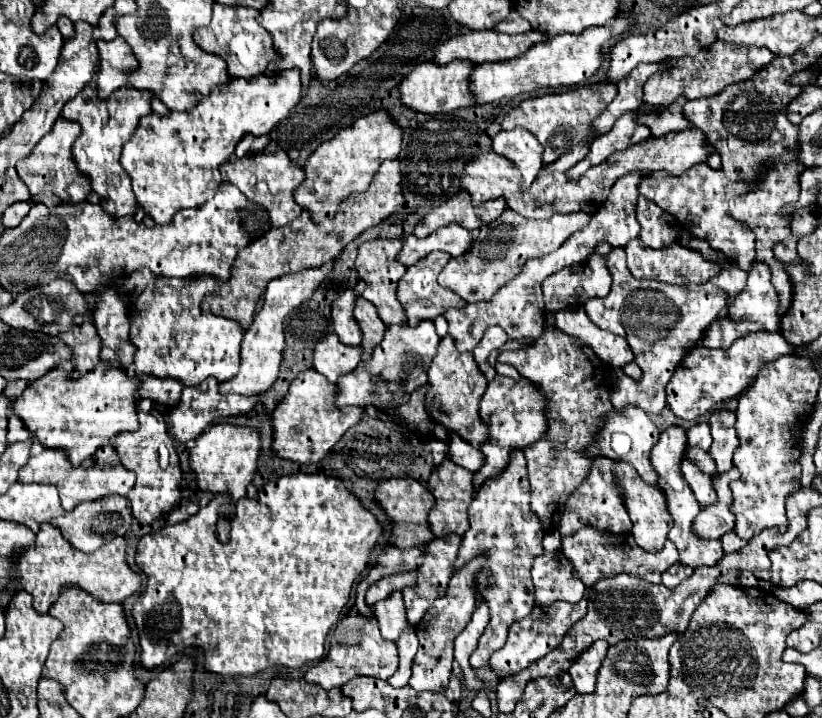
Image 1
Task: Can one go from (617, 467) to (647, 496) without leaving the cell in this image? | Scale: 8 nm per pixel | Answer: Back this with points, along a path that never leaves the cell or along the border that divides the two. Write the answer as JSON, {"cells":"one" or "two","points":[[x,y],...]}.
{"cells":"one","points":[[633,488],[645,492]]}

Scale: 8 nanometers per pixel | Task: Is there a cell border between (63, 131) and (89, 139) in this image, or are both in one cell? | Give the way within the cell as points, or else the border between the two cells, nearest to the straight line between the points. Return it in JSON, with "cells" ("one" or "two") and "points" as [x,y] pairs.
{"cells":"two","points":[[61,117],[70,122],[77,122],[81,126],[81,134],[72,146],[71,157],[74,159],[75,169],[87,179]]}

